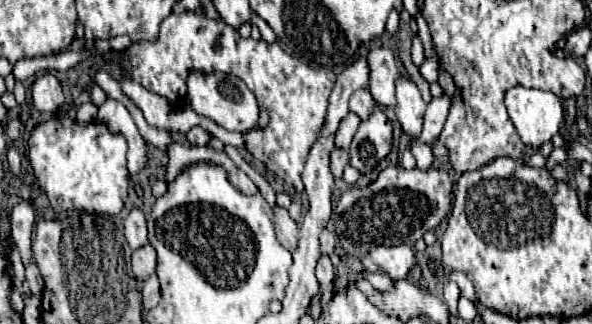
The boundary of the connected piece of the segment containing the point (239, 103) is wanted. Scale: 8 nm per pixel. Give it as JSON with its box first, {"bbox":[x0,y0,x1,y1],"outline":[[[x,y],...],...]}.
{"bbox":[185,69,259,133],"outline":[[[191,69],[187,75],[187,101],[185,101],[195,113],[209,117],[217,125],[225,127],[227,131],[239,131],[245,133],[257,125],[259,119],[259,107],[255,101],[255,95],[249,91],[249,87],[233,75],[225,73],[201,73]]]}

